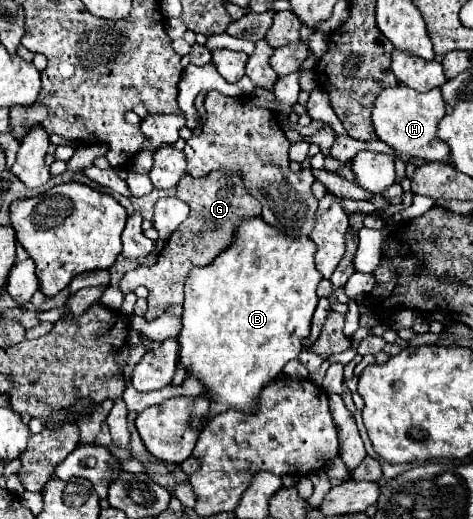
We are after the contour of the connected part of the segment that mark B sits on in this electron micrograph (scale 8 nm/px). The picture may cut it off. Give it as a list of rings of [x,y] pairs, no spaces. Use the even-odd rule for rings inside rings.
[[[248,218],[238,226],[238,234],[236,234],[236,242],[226,250],[226,254],[220,254],[214,258],[214,262],[210,262],[208,266],[202,268],[194,268],[190,270],[188,278],[186,278],[186,300],[184,300],[184,314],[182,314],[182,332],[178,336],[180,342],[180,362],[186,368],[186,374],[196,378],[202,386],[204,386],[204,396],[210,400],[210,412],[206,416],[198,416],[198,418],[190,418],[190,426],[196,430],[202,430],[214,416],[224,414],[228,410],[240,410],[244,414],[256,414],[258,410],[258,400],[262,390],[274,382],[278,378],[278,374],[282,372],[282,368],[300,356],[302,352],[302,340],[306,336],[310,336],[310,326],[312,326],[312,316],[314,310],[318,306],[318,296],[316,296],[316,286],[322,280],[322,274],[316,270],[314,266],[314,242],[310,238],[288,238],[284,234],[280,234],[274,226],[268,226],[262,218]]]

